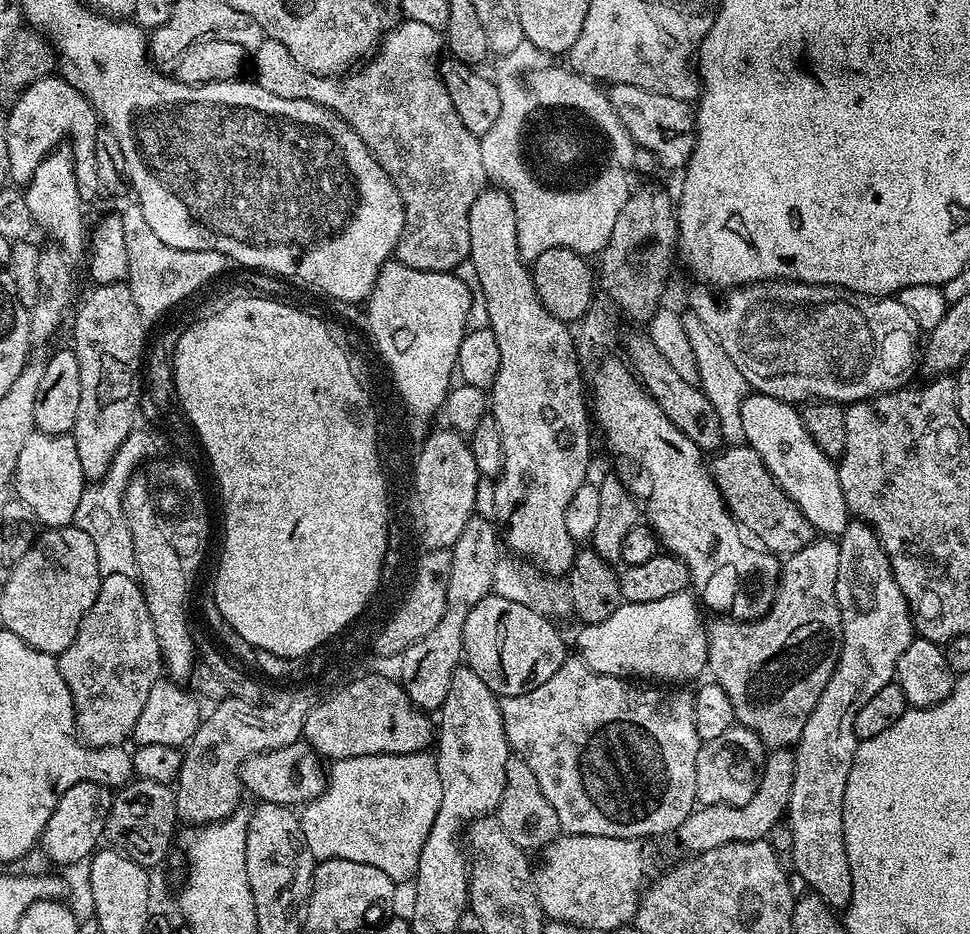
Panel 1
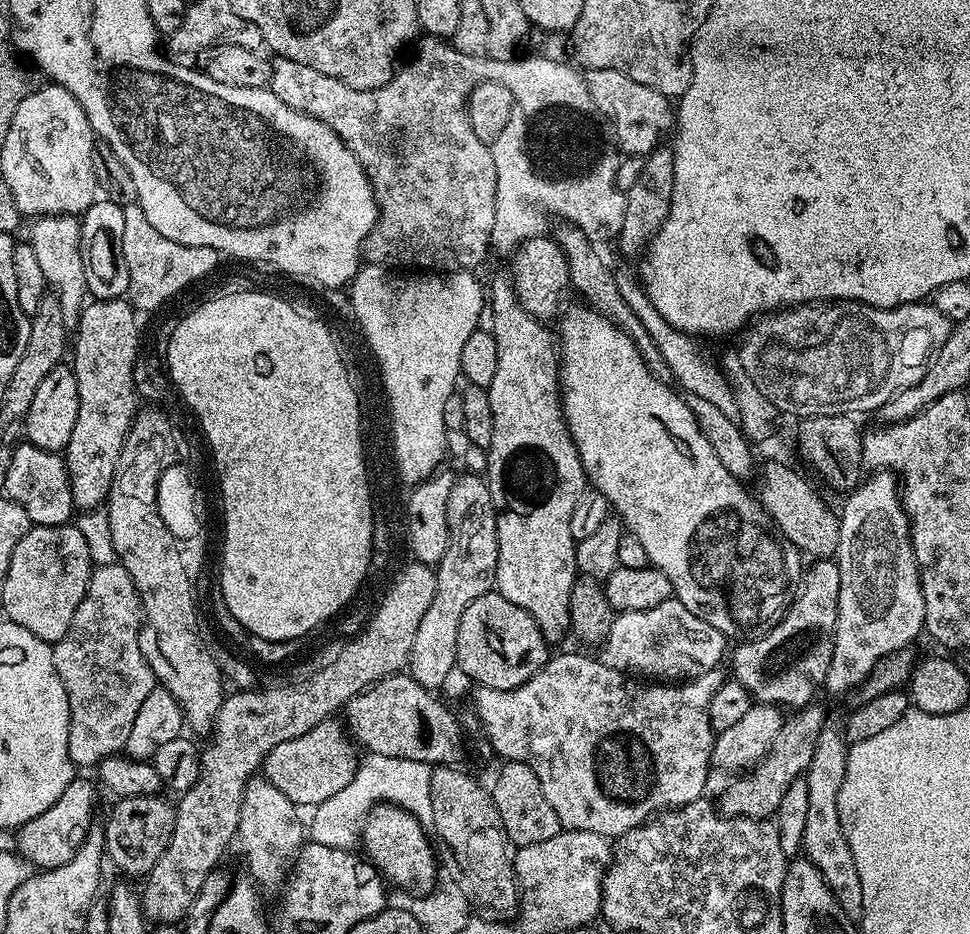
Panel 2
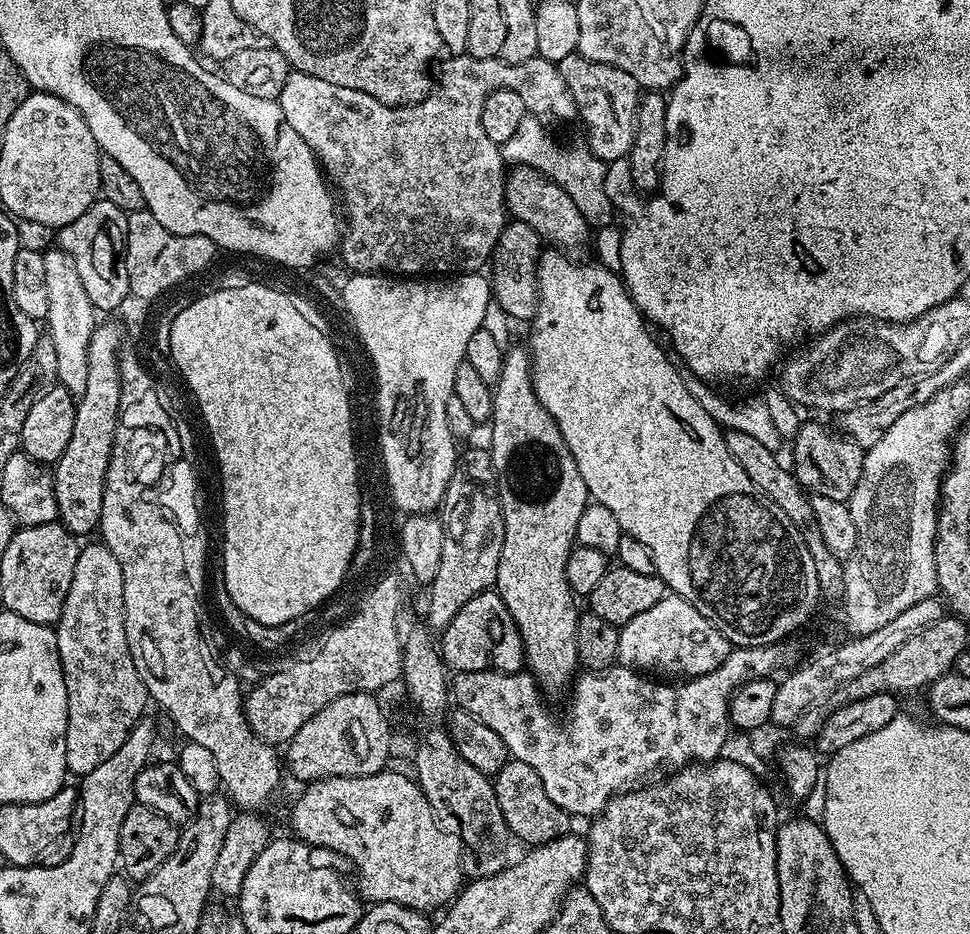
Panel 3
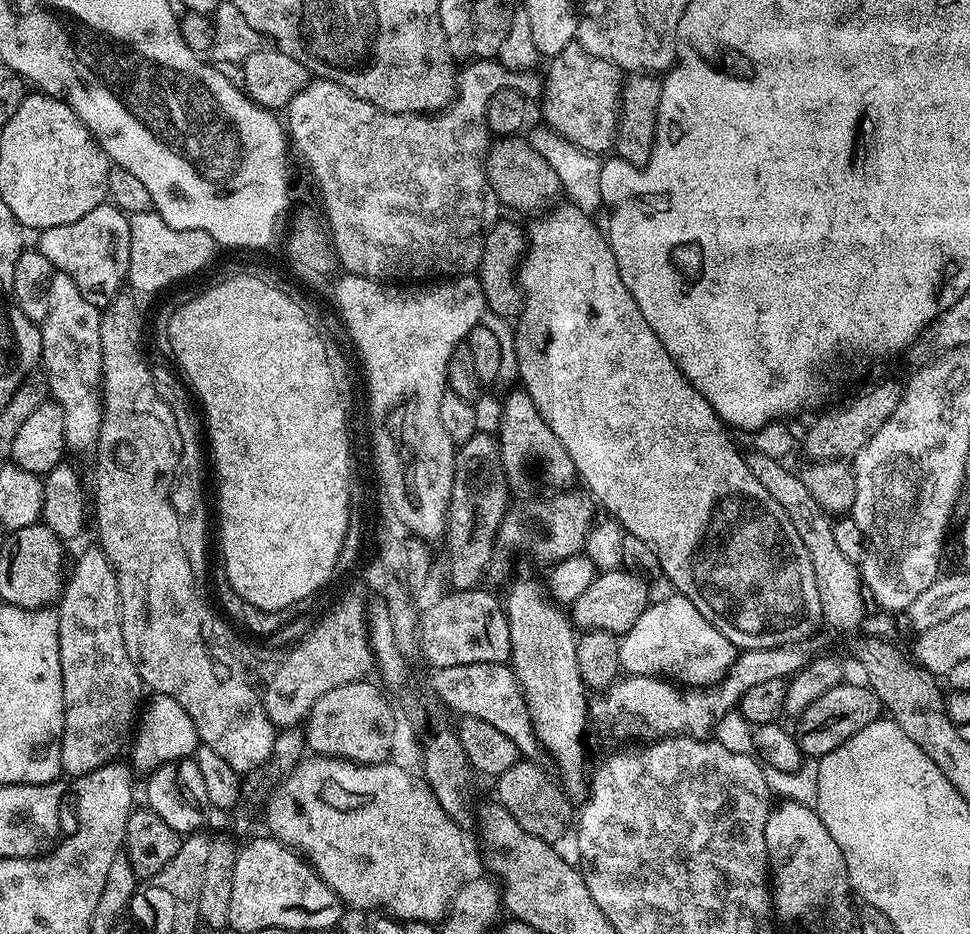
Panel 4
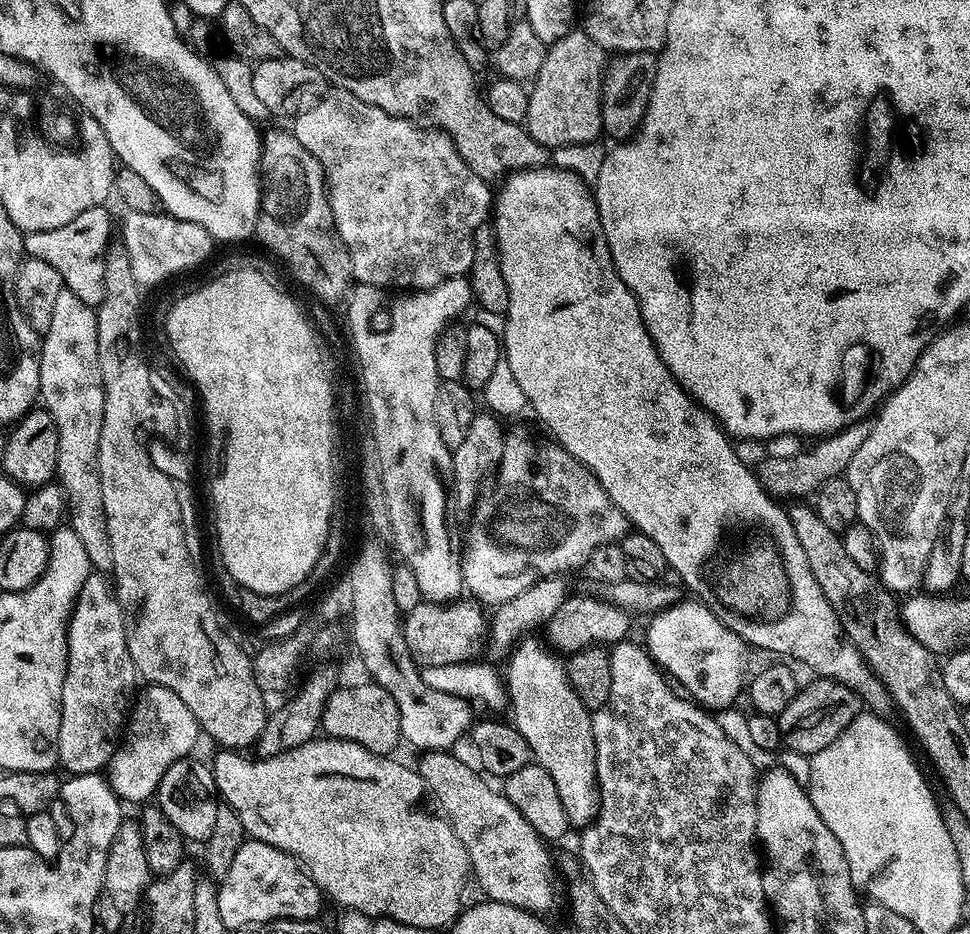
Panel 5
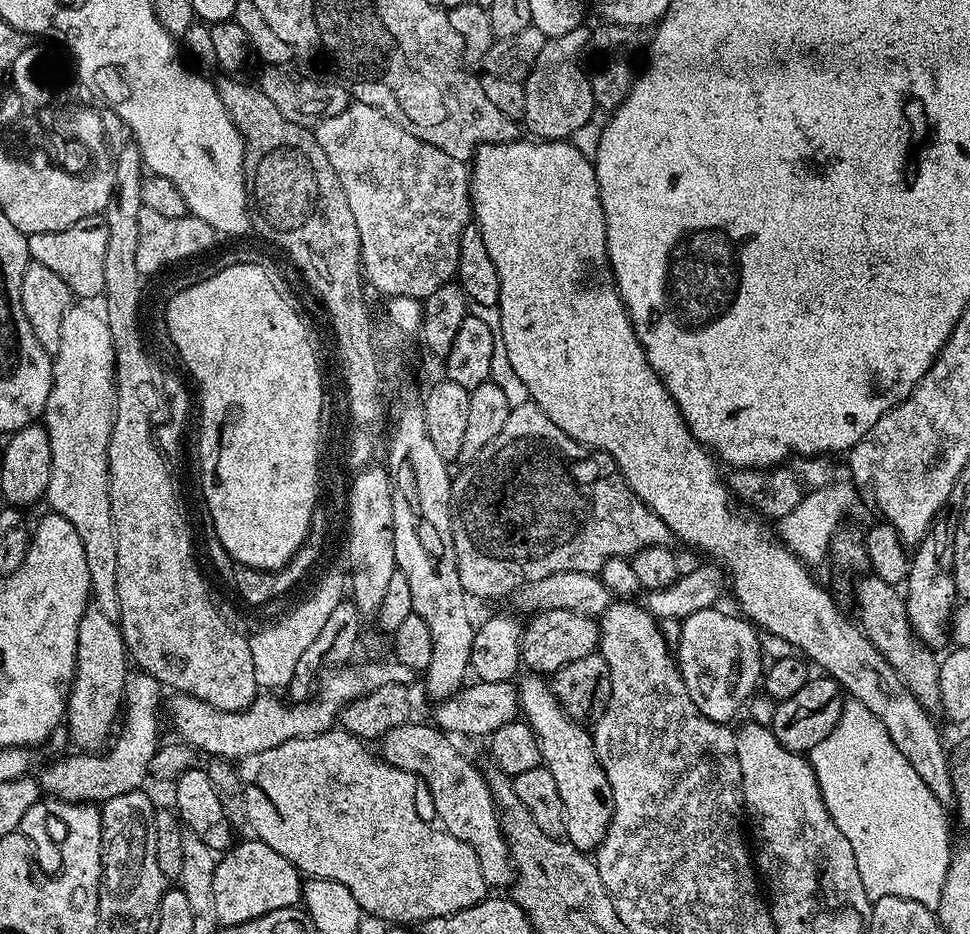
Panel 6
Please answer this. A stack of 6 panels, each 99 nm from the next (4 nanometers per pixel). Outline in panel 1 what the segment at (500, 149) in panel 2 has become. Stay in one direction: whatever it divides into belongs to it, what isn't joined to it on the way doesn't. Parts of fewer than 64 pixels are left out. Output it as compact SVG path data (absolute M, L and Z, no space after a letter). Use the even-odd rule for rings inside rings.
M524 39L522 46L515 48L511 56L499 61L500 65L496 68L494 79L498 94L502 98L502 114L498 114L498 122L494 122L494 126L490 126L490 130L486 130L486 134L479 137L485 177L503 188L514 202L518 226L518 250L525 262L536 260L538 254L546 254L546 250L551 248L575 248L581 254L588 254L588 251L592 251L593 254L599 253L608 245L610 234L614 234L614 222L618 214L622 214L622 206L626 206L630 195L630 187L628 188L630 176L627 171L608 172L608 176L604 176L604 180L596 184L596 188L588 188L588 192L580 192L580 196L552 196L552 192L540 192L540 188L536 188L536 184L532 184L532 180L524 176L524 168L520 168L520 160L516 160L516 123L520 120L522 111L522 105L520 105L522 94L518 82L522 79L523 72L520 71L523 68L535 69L541 60L541 52L531 42Z

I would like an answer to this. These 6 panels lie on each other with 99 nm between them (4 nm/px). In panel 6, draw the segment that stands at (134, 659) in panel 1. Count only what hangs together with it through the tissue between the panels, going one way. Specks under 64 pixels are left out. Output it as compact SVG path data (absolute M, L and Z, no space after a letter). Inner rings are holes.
M89 606L82 614L82 622L78 626L76 673L72 679L72 689L68 692L66 709L68 738L73 745L80 747L77 749L99 749L96 747L108 735L113 735L112 723L119 712L121 715L122 705L126 700L124 687L129 671L130 657L119 623L106 618L100 608Z

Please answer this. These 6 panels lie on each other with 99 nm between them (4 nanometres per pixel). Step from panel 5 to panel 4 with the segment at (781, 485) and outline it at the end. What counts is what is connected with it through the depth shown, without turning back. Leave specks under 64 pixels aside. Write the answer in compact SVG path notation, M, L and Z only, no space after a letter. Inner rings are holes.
M884 380L881 382L881 384L874 385L873 388L869 390L869 392L862 393L861 396L858 397L857 400L854 401L853 404L849 406L849 408L838 408L834 412L825 411L823 414L820 414L820 415L825 414L825 416L818 417L817 420L814 421L813 424L809 426L808 433L805 434L804 438L802 436L802 450L804 446L804 452L806 455L809 456L807 459L812 462L825 462L828 460L839 460L841 462L844 462L847 461L849 458L855 456L858 450L862 450L862 446L866 446L866 442L870 442L870 438L874 438L874 434L878 434L879 428L882 427L882 422L886 422L890 418L890 414L894 414L894 410L898 406L898 402L900 401L901 391L902 388L899 383L896 385L895 382L892 380Z

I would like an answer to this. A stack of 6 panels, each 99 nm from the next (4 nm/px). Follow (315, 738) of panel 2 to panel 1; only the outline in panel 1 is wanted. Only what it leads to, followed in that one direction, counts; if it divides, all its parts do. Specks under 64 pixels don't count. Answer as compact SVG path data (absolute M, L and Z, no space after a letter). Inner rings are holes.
M305 742L282 746L278 750L260 752L251 756L240 768L240 782L245 793L253 792L257 801L265 804L283 804L285 806L303 806L309 800L317 800L324 793L326 768L323 768L322 757Z

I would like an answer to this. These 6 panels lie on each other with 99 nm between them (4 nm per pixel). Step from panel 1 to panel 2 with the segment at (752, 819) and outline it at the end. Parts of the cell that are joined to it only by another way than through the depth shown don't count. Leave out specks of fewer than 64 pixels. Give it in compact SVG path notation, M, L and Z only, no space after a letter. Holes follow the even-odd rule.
M820 702L793 711L785 719L782 730L778 730L774 742L770 742L770 750L766 750L760 763L747 774L733 779L736 781L725 790L724 797L718 800L719 811L726 816L749 816L755 820L771 817L771 812L779 810L788 791L795 784L797 787L798 781L805 775L814 758L814 746L818 746L818 738L828 723L828 716Z

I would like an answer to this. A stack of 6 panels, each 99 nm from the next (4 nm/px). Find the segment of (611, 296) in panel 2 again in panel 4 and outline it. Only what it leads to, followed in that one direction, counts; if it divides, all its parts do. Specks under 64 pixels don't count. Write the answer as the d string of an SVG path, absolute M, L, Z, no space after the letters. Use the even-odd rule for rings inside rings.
M519 135L505 136L497 139L492 149L487 149L483 157L484 173L488 175L488 181L492 187L497 201L508 208L517 208L520 212L532 212L542 204L548 203L557 195L561 195L560 179L558 174L542 158L538 150L527 140L520 140Z

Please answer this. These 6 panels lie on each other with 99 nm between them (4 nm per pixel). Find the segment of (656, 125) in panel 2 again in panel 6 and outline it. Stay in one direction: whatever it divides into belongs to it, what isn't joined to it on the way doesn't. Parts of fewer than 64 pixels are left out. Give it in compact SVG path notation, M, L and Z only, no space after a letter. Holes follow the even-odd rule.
M576 32L565 36L553 36L545 39L542 50L538 54L538 62L532 67L532 72L522 82L526 90L525 125L532 127L531 135L545 140L568 140L581 126L593 123L592 112L597 111L596 99L592 93L592 81L589 73L584 73L580 65L580 40Z

